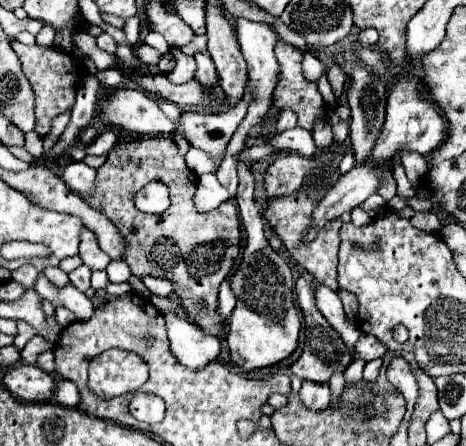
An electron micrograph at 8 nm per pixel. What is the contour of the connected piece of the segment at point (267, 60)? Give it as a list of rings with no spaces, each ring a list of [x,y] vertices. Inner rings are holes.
[[[236,17],[236,31],[238,31],[238,43],[242,47],[242,53],[244,53],[244,59],[248,63],[248,81],[250,85],[254,87],[254,95],[256,99],[250,103],[246,117],[242,123],[238,126],[237,130],[233,134],[230,140],[230,149],[234,151],[234,141],[242,141],[242,137],[246,135],[246,131],[254,125],[260,125],[266,115],[268,115],[268,109],[272,105],[272,91],[276,87],[276,81],[278,81],[278,61],[274,57],[274,45],[278,41],[278,35],[276,31],[272,29],[272,25],[268,23],[254,23],[254,21],[248,21],[244,17]]]

